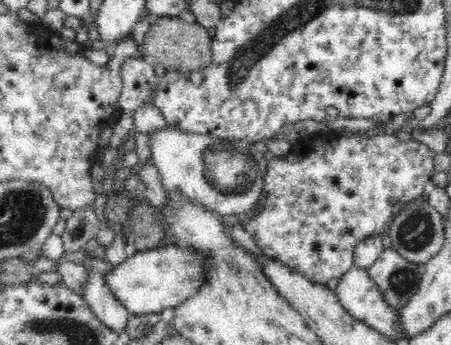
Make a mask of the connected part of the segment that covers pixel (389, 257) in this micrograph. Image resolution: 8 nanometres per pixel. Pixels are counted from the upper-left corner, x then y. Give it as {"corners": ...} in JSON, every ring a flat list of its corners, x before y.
{"corners":[[391,247,382,251,366,270,384,295,384,300,400,310,416,296,424,269,425,264,410,262]]}

